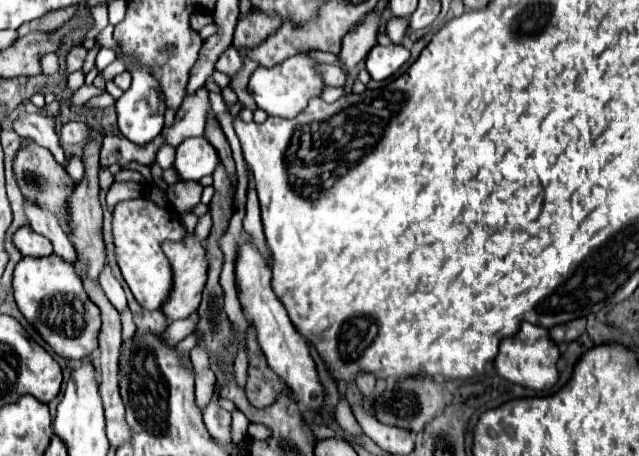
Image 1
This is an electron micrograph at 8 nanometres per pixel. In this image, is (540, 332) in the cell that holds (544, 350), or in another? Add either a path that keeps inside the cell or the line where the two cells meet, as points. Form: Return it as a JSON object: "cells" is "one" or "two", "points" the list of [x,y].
{"cells":"one","points":[[544,340]]}

